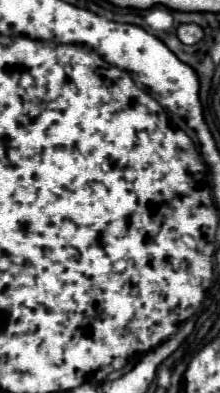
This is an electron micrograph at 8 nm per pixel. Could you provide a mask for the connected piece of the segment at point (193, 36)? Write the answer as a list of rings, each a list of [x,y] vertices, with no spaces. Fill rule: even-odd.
[[[181,24],[177,28],[177,36],[183,44],[197,44],[199,40],[203,40],[203,28],[197,24]]]

